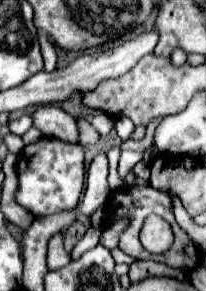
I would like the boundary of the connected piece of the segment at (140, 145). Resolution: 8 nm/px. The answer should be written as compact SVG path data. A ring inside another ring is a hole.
M155 120L155 122L151 122L146 127L146 134L143 139L134 141L134 140L128 140L126 142L123 142L121 144L121 151L125 150L135 150L135 151L145 151L152 147L153 143L153 136L155 132L155 128L159 125L159 120Z

